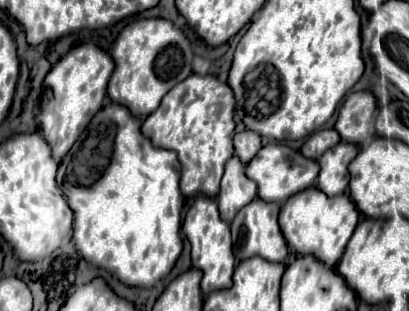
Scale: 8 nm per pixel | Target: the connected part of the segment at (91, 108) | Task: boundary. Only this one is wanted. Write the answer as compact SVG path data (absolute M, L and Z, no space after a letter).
M83 43L63 55L57 65L47 73L39 105L39 125L57 163L73 147L77 135L81 135L81 131L89 125L89 119L103 107L105 87L109 75L113 73L113 67L115 63L109 53L93 43Z

